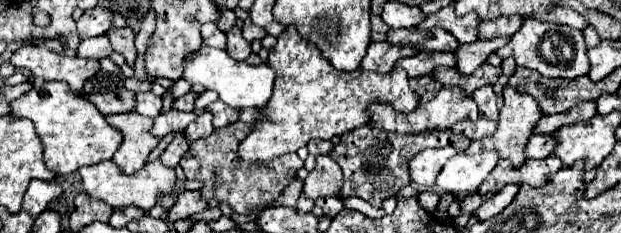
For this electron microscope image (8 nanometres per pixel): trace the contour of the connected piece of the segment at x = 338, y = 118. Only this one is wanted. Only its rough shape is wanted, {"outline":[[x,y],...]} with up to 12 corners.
{"outline":[[287,27],[277,71],[243,161],[369,123],[371,103],[413,111],[401,67],[337,71]]}

